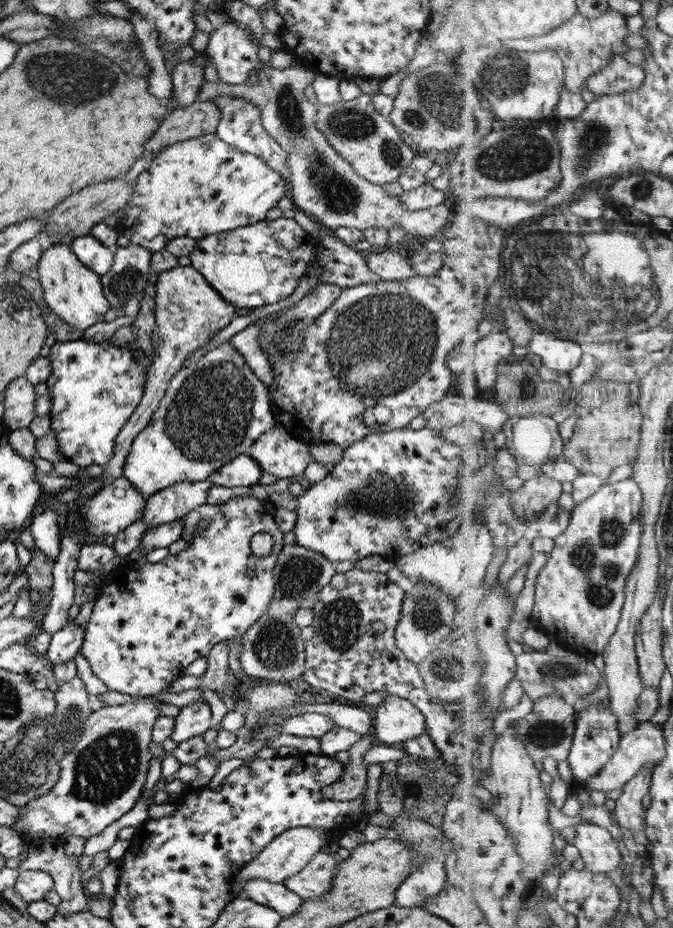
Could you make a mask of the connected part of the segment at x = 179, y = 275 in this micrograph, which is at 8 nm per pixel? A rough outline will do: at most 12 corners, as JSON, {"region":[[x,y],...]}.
{"region":[[190,265],[152,276],[160,343],[102,466],[122,475],[170,378],[237,316]]}

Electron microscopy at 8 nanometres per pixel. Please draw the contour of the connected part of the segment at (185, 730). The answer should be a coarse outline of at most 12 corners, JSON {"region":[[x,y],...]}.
{"region":[[207,702],[182,706],[168,736],[183,742],[209,729]]}

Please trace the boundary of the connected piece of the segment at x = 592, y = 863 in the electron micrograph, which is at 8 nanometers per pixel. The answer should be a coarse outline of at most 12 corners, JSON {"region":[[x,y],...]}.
{"region":[[576,826],[574,846],[592,872],[622,864],[611,832]]}

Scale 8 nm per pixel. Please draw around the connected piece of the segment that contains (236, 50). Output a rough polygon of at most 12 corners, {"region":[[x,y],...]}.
{"region":[[229,19],[204,51],[219,78],[236,86],[260,66],[247,32]]}

